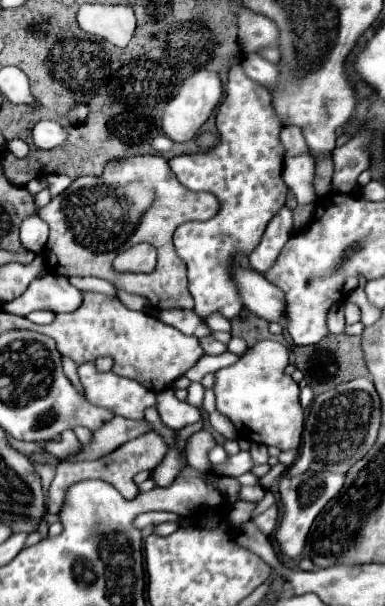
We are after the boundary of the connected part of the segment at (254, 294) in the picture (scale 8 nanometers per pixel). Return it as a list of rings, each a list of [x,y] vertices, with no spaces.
[[[237,267],[235,279],[239,283],[243,303],[253,315],[269,323],[281,323],[285,319],[285,295],[281,293],[281,289],[277,289],[253,269]]]

